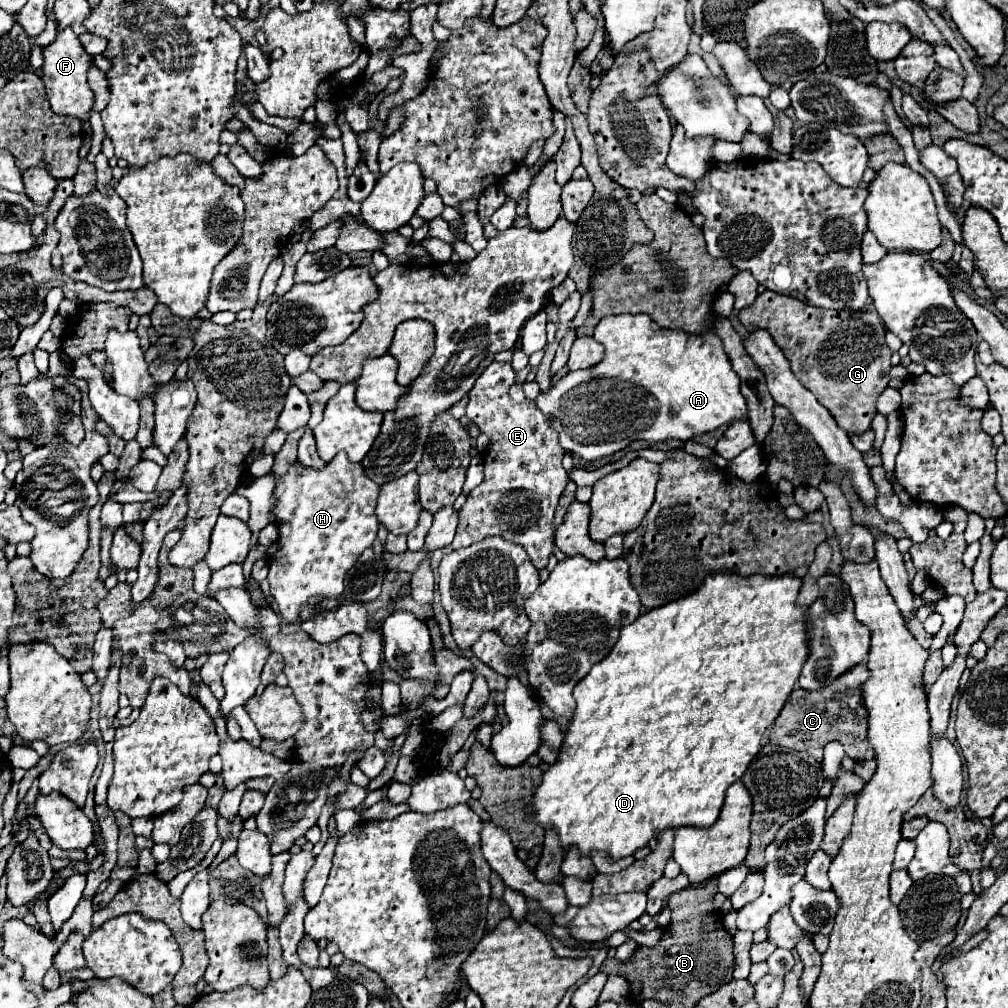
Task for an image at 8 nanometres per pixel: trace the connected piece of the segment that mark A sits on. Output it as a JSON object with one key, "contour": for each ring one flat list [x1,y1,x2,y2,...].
{"contour":[[646,314,604,316,594,330,594,338,604,344,606,356,598,366,568,372,548,392,542,392,536,402,548,418,548,424,560,434,566,452,594,462,626,448,634,440,662,442,678,438,682,442,696,434,716,430,736,418,746,418,740,378,730,366,730,358,716,334,688,334,656,326]]}

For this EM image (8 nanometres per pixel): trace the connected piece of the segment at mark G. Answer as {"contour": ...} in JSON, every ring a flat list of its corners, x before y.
{"contour":[[764,290,758,294,752,306,740,310,738,320,748,330,766,330,778,342,782,352,786,354,794,376,816,396,816,400,830,410,836,424,846,432,866,432,874,414,876,414,876,398,888,386,888,372,890,372,890,350,886,346,884,334,886,328,882,318,876,312,864,310,820,310,798,298,776,294]]}

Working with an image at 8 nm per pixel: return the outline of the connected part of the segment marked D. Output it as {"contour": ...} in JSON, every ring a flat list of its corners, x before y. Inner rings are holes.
{"contour":[[712,574,712,578,708,578,700,590,696,590,696,594,688,594,688,598,668,602,668,606,648,610,636,622,620,630,620,638,604,662,594,664,588,676,576,684,574,700,578,702,578,708,572,716,568,734,564,736,558,762,544,772,542,784,536,788,536,794,532,798,532,810,536,812,534,820,544,828,552,824,558,830,564,852,570,846,578,846,582,856,590,856,592,850,608,850,610,856,618,860,632,856,638,848,644,848,648,840,660,836,666,826,708,828,716,822,728,786,742,778,752,758,760,752,766,730,774,724,784,702,794,690,794,684,798,682,804,662,808,660,808,608,796,604,800,586,802,578,792,574,784,574,784,578,740,578,738,574]]}

